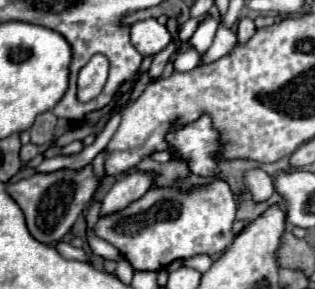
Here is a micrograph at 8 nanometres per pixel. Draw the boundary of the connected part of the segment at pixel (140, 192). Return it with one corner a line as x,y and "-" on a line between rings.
128,172
120,176
120,180
110,188
110,192
102,200
102,216
114,214
126,208
130,202
142,198
154,186
154,172

